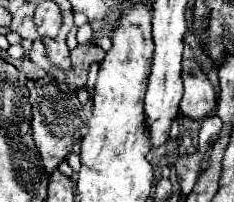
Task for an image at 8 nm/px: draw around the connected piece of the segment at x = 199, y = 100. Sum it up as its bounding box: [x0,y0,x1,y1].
[179,60,217,120]

